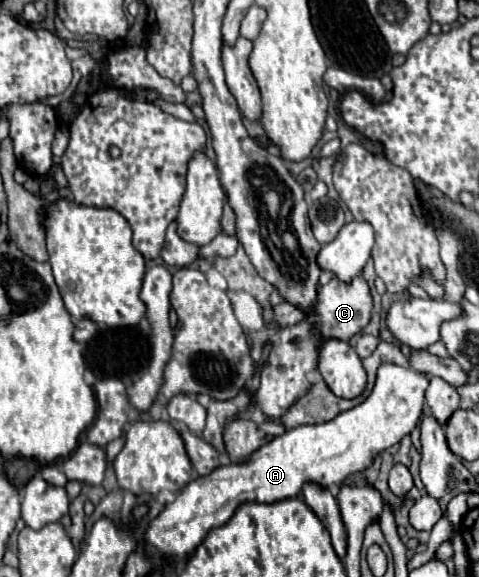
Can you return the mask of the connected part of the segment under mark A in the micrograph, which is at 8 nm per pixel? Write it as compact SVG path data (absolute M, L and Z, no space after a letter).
M391 363L381 365L375 387L361 405L339 413L327 423L289 429L255 451L247 463L217 467L205 477L189 481L183 493L151 521L145 533L147 547L157 557L169 553L175 559L185 559L205 539L209 529L225 525L243 503L277 503L299 497L305 483L327 489L371 467L381 451L397 445L417 427L427 385L429 381L423 373Z

